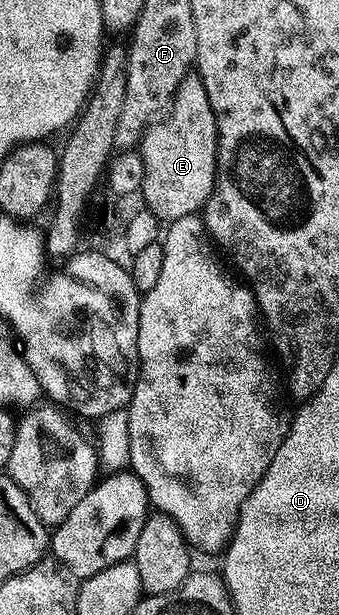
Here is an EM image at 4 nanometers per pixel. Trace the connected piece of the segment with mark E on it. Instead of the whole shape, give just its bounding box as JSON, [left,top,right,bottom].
[138,74,216,222]

